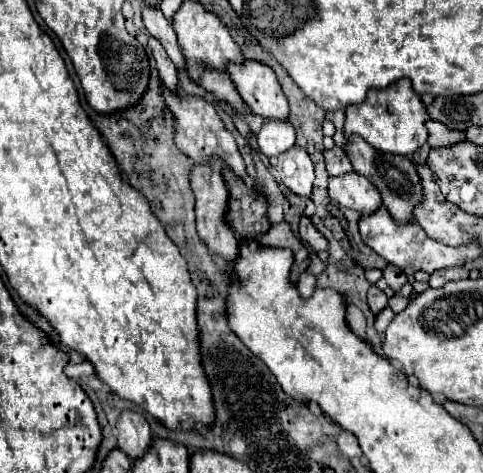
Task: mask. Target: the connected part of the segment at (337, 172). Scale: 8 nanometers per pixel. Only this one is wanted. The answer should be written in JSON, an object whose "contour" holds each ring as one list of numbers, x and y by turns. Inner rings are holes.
{"contour":[[335,146,331,150,325,150,325,164,327,164,329,176,341,176,341,174,347,174,347,172,353,170,345,150,339,148,339,146]]}

